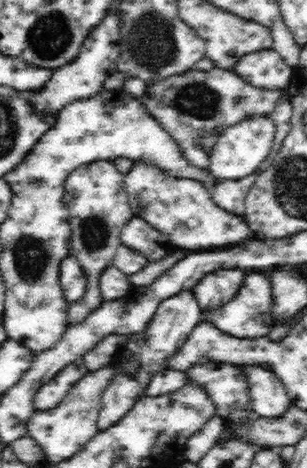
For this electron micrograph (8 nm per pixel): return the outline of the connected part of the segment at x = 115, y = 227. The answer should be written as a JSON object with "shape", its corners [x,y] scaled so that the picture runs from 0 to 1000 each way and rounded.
{"shape":[[[309,342],[231,368],[215,380],[208,410],[208,434],[228,457],[231,547],[241,547],[274,575],[287,600],[274,637],[225,647],[221,692],[231,694],[270,688],[336,645],[339,637],[319,613],[322,590],[349,566],[365,564],[381,530],[397,524],[397,487],[436,457],[407,406],[404,374],[365,344]]]}

